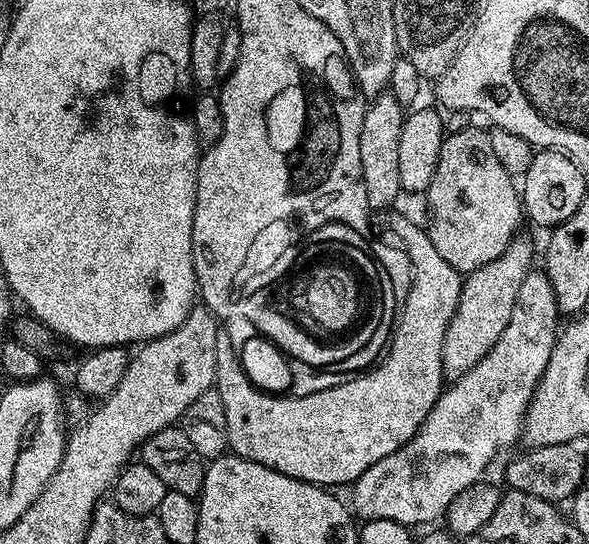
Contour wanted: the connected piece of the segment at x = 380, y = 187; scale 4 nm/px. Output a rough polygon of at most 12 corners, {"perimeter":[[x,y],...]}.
{"perimeter":[[390,92],[366,107],[360,164],[374,212],[400,184],[403,103]]}

